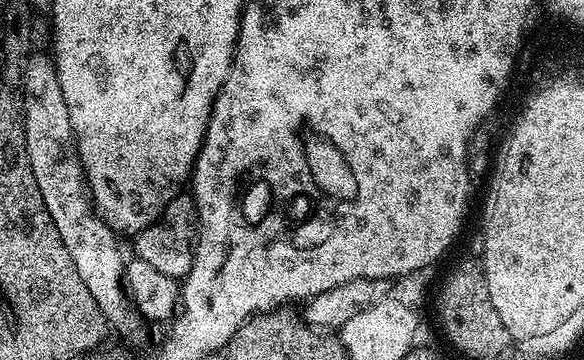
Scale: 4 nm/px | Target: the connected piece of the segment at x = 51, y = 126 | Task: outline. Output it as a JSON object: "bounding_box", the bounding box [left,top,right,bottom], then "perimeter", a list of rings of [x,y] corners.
{"bounding_box":[21,55,143,337],"perimeter":[[[33,55],[24,64],[21,75],[21,99],[27,135],[27,159],[31,159],[31,172],[35,174],[35,183],[39,183],[39,195],[43,195],[47,215],[51,215],[51,223],[55,223],[55,231],[59,231],[59,239],[63,239],[63,247],[67,247],[67,255],[71,255],[71,263],[75,263],[79,279],[87,283],[87,291],[91,291],[95,303],[101,308],[102,317],[112,328],[114,325],[119,332],[126,333],[129,337],[137,337],[141,333],[143,317],[127,300],[127,293],[123,288],[123,260],[121,261],[121,249],[117,246],[119,237],[91,208],[85,173],[81,169],[81,157],[77,153],[77,143],[73,139],[71,119],[67,115],[67,103],[59,87],[56,68],[48,56]]]}

